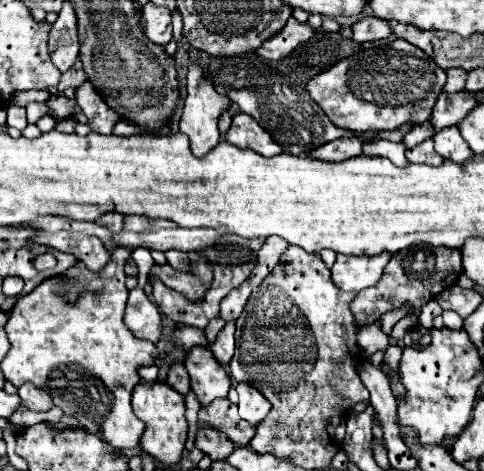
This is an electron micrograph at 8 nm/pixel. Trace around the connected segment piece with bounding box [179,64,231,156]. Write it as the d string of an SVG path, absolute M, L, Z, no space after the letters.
M189 64L189 68L187 68L187 98L185 98L179 128L181 128L183 134L187 134L187 138L191 142L191 150L193 150L195 156L205 156L211 148L215 148L219 144L221 136L219 136L219 130L217 130L217 122L219 122L219 116L223 112L227 112L229 108L231 108L231 100L227 96L217 94L213 84L209 84L205 80L201 66Z

